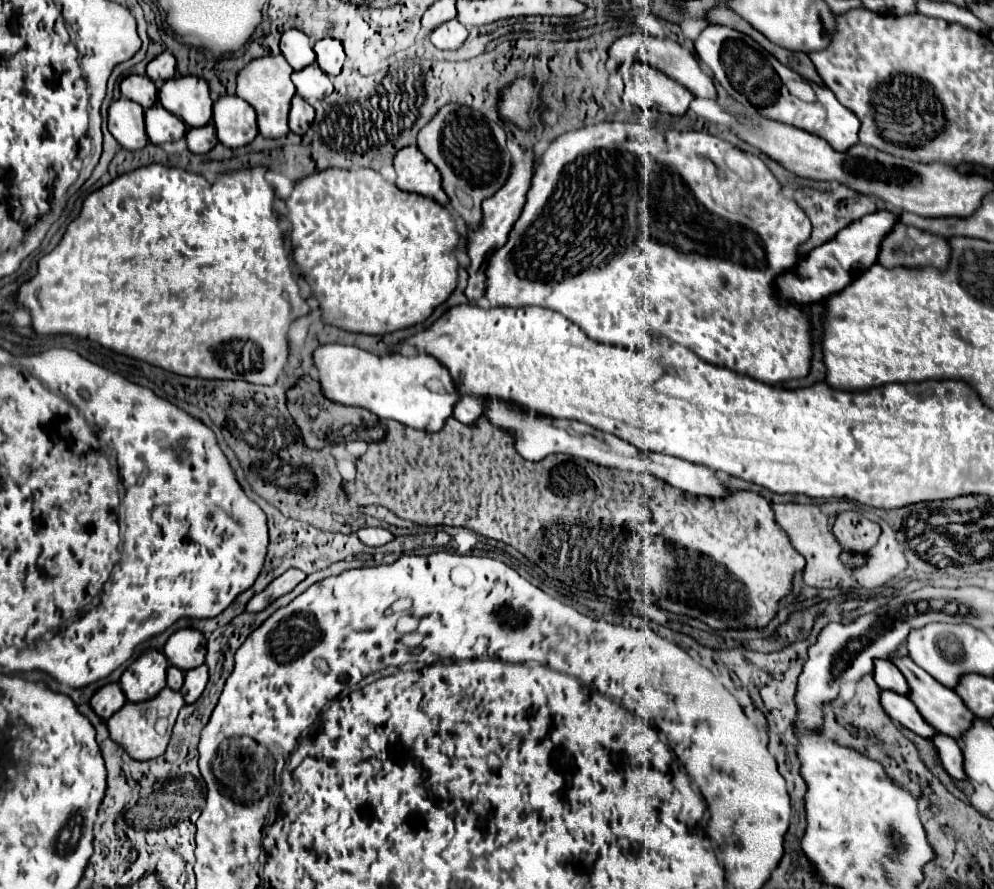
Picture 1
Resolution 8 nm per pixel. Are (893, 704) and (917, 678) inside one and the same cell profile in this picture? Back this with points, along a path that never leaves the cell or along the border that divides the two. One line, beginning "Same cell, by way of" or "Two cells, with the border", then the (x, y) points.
Two cells, with the border (907, 695), (918, 708), (920, 715), (923, 715), (923, 718), (933, 728), (936, 728), (938, 733)

